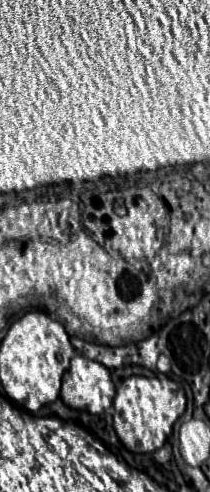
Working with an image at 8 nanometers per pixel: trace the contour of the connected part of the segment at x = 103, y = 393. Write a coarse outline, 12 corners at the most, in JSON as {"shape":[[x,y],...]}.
{"shape":[[83,355],[63,375],[71,409],[103,413],[113,405],[109,369]]}

